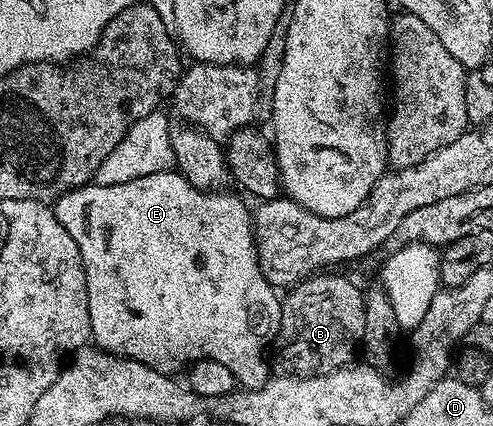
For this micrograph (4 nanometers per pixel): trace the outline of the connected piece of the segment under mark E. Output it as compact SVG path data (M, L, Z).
M160 171L147 177L135 177L135 181L123 181L123 185L99 185L94 182L68 191L55 200L57 219L71 233L75 245L79 245L79 253L83 261L83 269L87 277L87 301L91 313L91 339L102 351L110 351L122 359L134 359L156 371L177 373L181 366L192 365L198 359L219 361L219 365L227 365L237 378L238 384L245 389L256 389L271 377L269 363L265 360L265 346L272 344L277 338L277 330L281 324L281 299L278 292L263 277L257 264L257 244L253 242L253 220L250 208L245 208L246 200L240 194L228 195L228 190L200 191L181 176L180 171Z

